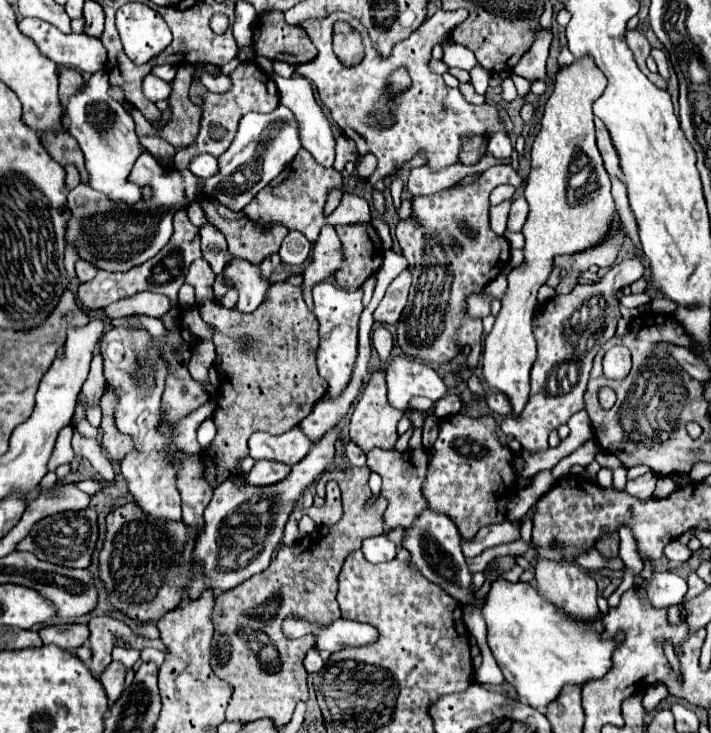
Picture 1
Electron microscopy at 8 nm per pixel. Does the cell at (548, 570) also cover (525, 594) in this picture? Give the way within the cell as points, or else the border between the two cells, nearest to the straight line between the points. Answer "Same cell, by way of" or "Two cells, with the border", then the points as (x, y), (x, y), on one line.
Two cells, with the border (533, 582), (541, 597), (545, 597), (546, 600), (558, 605), (558, 608), (562, 608), (568, 616), (577, 620)

